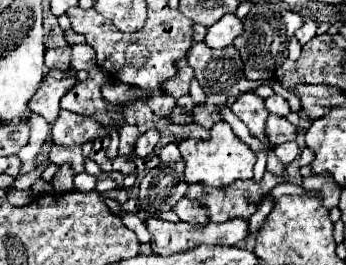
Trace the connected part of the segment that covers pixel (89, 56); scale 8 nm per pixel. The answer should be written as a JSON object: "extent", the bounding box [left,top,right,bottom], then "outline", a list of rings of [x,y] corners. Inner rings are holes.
{"extent":[71,43,95,71],"outline":[[[87,43],[73,45],[73,49],[71,49],[71,67],[73,69],[85,69],[85,71],[89,71],[93,65],[95,65],[93,49]]]}

